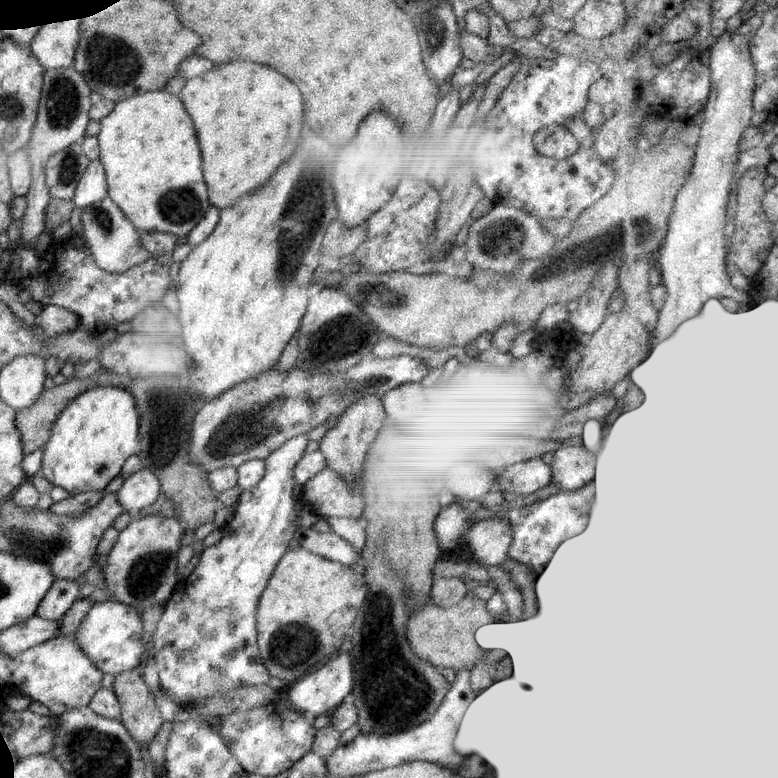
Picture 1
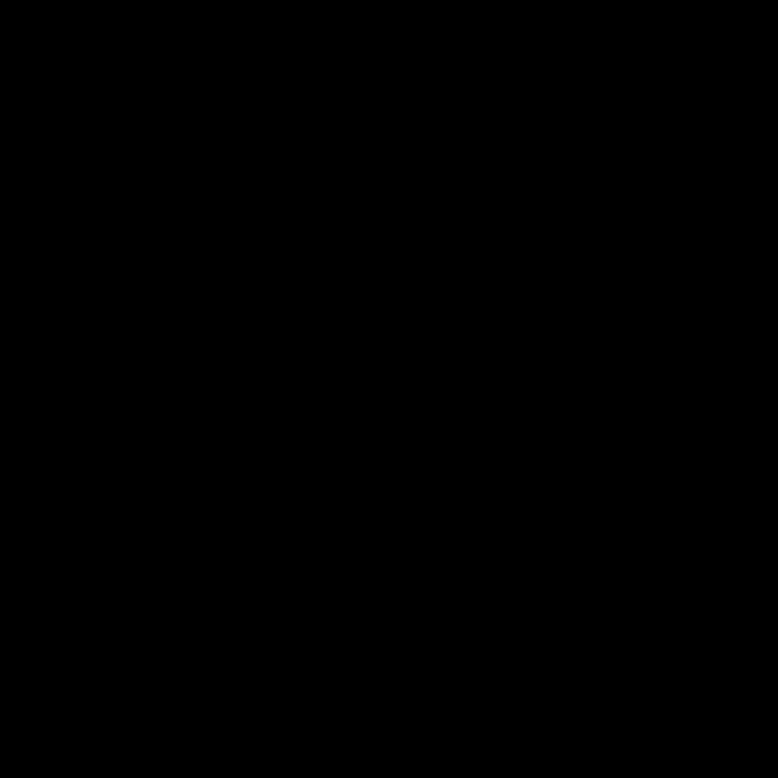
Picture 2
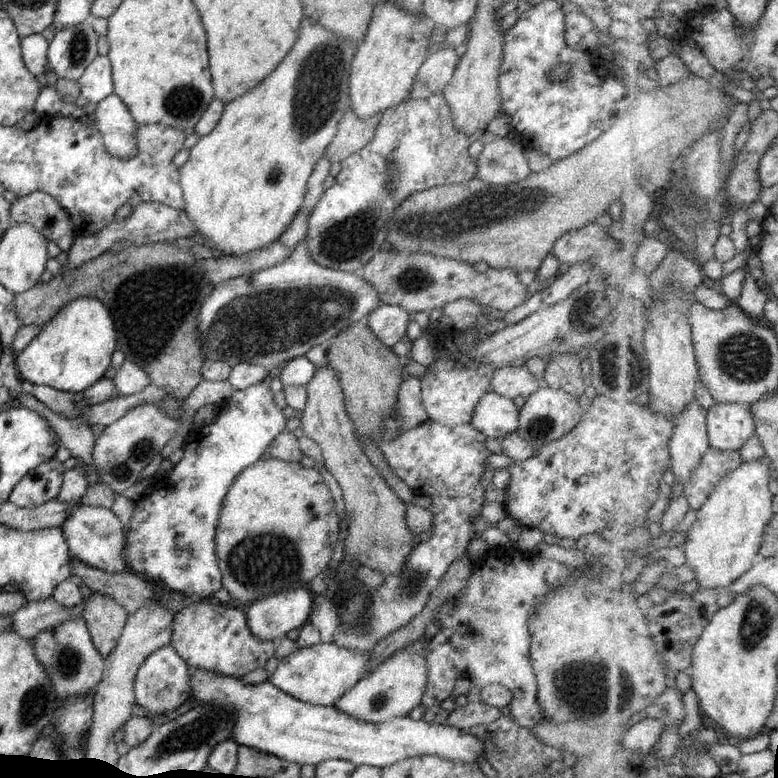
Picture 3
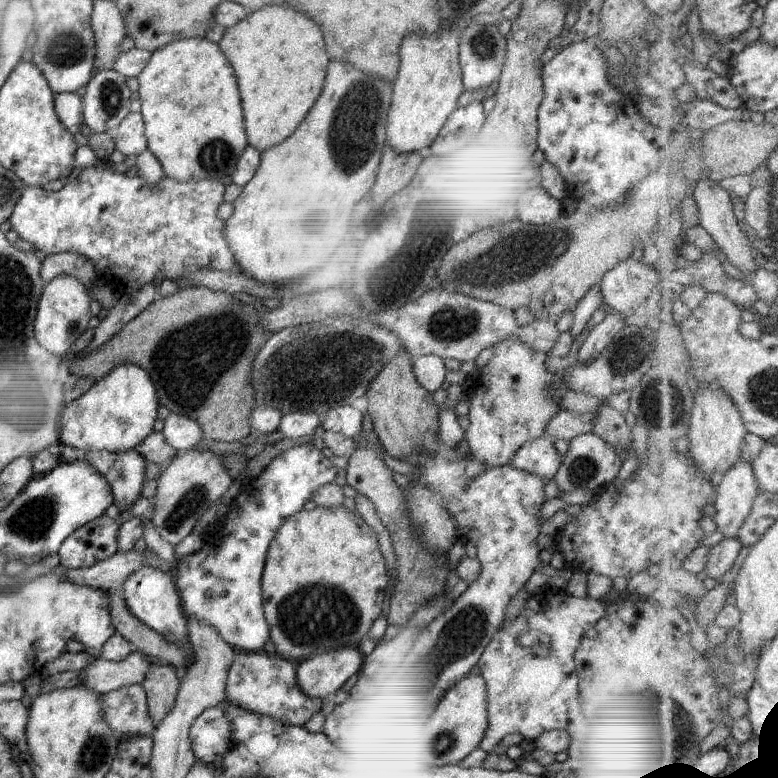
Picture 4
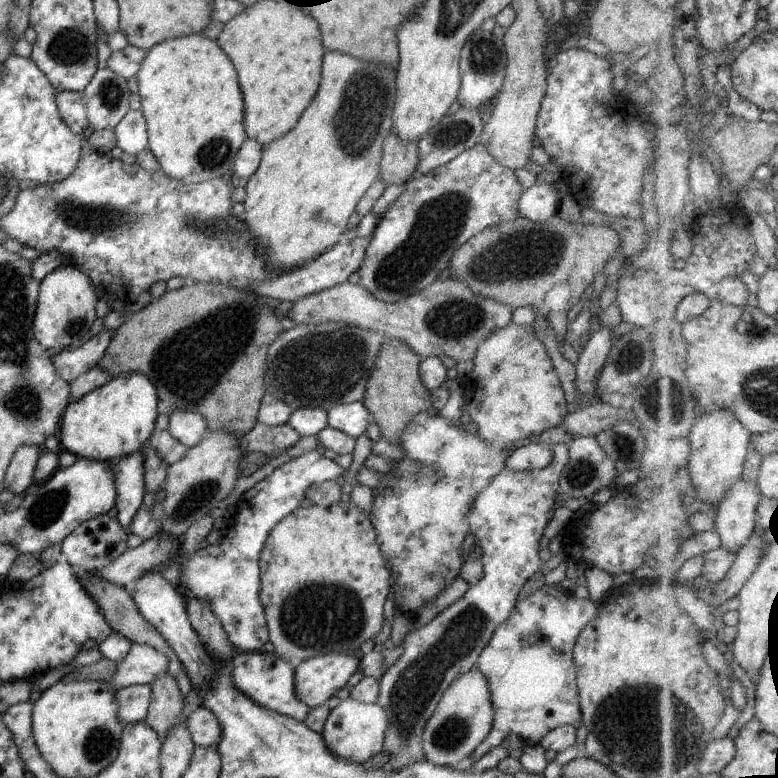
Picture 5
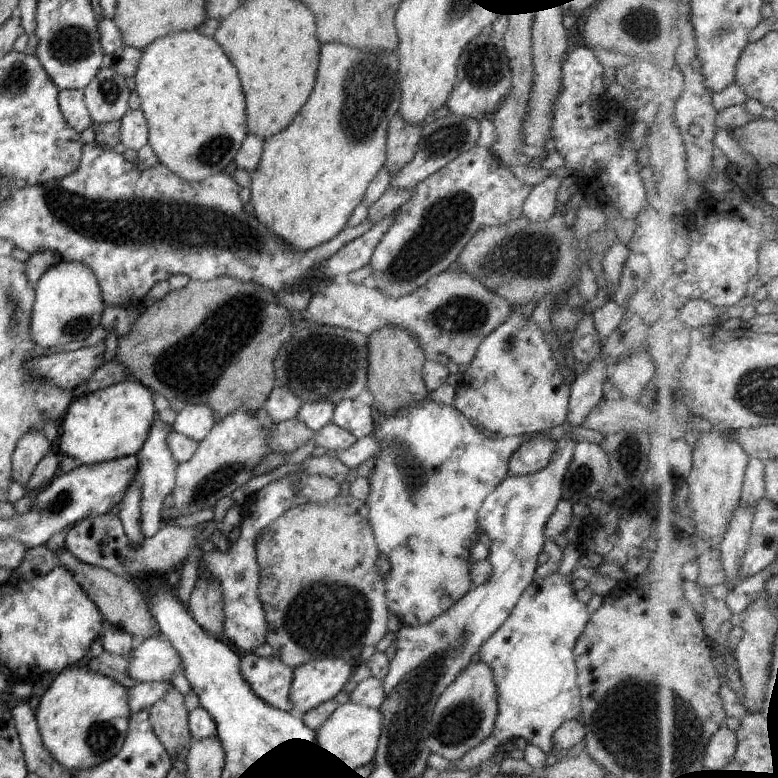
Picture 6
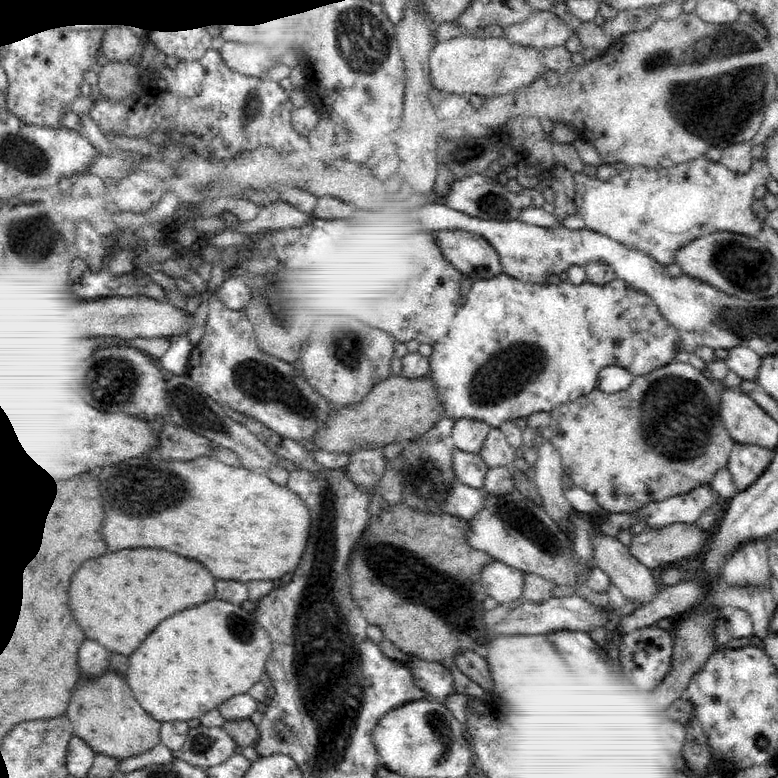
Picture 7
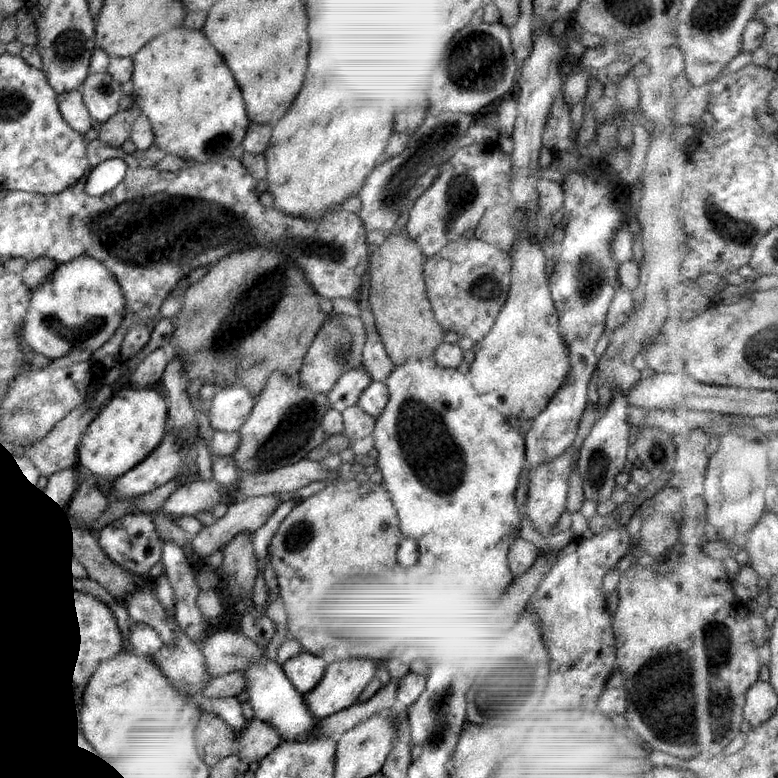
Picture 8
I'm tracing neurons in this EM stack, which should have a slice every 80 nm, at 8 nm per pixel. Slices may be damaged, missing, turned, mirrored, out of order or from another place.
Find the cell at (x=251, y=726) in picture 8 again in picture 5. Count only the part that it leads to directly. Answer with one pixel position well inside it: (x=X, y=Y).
(x=200, y=777)

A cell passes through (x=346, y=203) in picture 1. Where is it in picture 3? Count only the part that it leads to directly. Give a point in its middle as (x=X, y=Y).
(x=385, y=63)

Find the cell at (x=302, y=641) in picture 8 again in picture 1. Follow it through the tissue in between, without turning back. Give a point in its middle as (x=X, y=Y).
(x=307, y=608)

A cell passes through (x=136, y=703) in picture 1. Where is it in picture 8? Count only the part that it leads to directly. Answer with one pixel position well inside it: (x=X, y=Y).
(x=213, y=739)

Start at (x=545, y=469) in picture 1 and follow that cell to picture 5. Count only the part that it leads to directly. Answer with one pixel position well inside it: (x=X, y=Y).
(x=530, y=457)

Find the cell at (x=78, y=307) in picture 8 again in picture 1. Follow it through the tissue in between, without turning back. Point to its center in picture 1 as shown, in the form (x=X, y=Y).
(x=22, y=382)

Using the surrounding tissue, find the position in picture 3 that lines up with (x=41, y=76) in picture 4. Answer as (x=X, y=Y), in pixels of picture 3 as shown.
(x=10, y=15)

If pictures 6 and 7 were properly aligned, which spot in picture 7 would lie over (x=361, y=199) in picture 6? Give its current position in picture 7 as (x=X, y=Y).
(x=260, y=474)

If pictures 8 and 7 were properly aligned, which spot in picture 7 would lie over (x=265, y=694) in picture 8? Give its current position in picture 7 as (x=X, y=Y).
(x=774, y=499)

